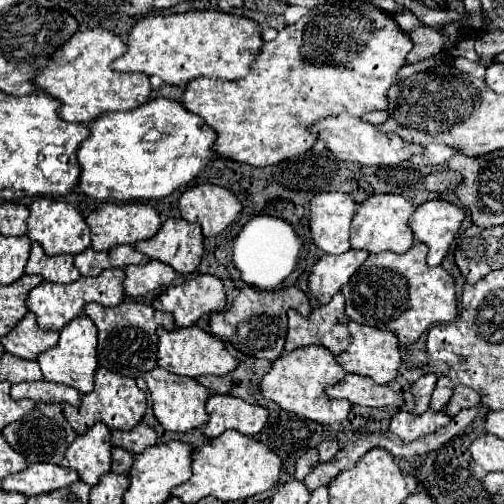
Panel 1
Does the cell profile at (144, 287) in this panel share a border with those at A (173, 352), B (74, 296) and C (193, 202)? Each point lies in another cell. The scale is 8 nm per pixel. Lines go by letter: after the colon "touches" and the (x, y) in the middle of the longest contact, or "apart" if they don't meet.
A: apart
B: touches (123, 285)
C: apart

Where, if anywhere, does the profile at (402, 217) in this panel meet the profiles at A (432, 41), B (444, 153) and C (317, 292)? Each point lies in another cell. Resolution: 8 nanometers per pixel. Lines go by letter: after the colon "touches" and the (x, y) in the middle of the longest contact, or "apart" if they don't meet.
A: apart
B: apart
C: touches (361, 249)

